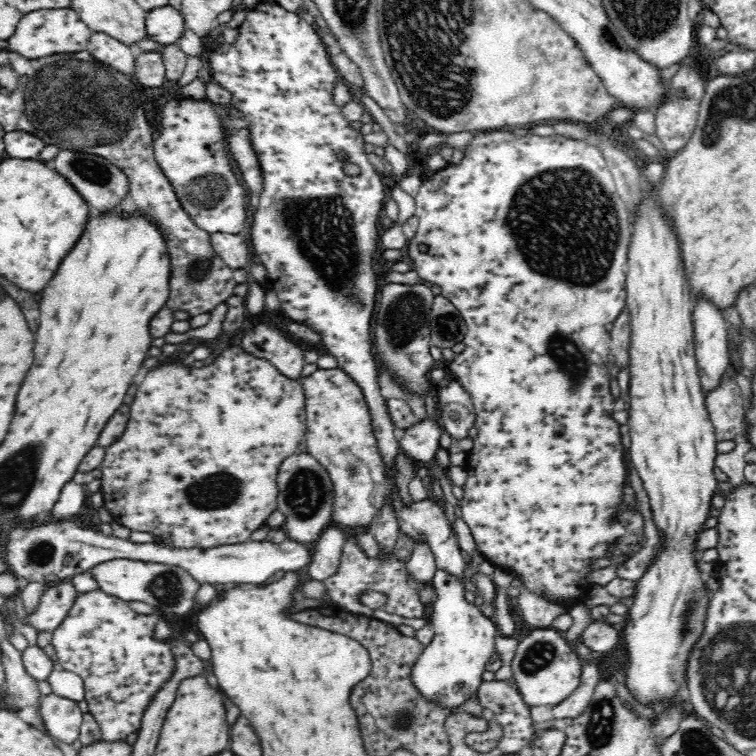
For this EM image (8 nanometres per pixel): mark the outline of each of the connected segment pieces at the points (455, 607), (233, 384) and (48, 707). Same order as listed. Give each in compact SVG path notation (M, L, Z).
M436 569L432 587L436 601L433 602L431 624L434 637L418 657L411 670L411 681L415 688L440 706L458 709L469 698L477 694L483 683L484 666L495 652L495 642L501 634L494 618L486 617L480 606L471 598L469 580L452 576L446 571Z
M231 345L222 352L214 364L204 368L185 368L183 364L168 364L154 367L146 374L130 406L131 419L124 434L105 448L101 464L102 494L104 507L122 526L132 530L150 533L151 542L168 549L214 548L227 544L240 544L251 540L252 533L266 525L268 517L278 508L277 474L286 458L298 452L300 442L305 440L306 410L305 395L301 382L293 382L283 376L270 362L255 358L243 351L242 347Z
M54 693L41 695L39 699L41 720L46 727L46 733L64 744L72 744L78 740L84 707Z

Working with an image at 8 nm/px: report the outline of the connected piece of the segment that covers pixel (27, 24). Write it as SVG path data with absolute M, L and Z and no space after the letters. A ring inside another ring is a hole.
M71 8L38 10L26 14L17 24L15 33L7 40L8 49L24 58L36 60L50 54L77 53L87 50L92 31Z

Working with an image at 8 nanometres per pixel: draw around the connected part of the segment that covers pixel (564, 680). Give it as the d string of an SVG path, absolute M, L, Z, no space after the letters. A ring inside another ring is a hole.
M537 629L518 643L516 656L510 662L512 679L528 707L553 707L565 701L579 685L580 660L573 645L566 642L556 630Z

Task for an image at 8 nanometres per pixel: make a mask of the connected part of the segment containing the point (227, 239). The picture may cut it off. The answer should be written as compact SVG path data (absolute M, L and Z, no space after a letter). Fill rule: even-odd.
M217 233L213 236L214 249L217 255L231 269L244 268L248 264L248 244L240 234Z

